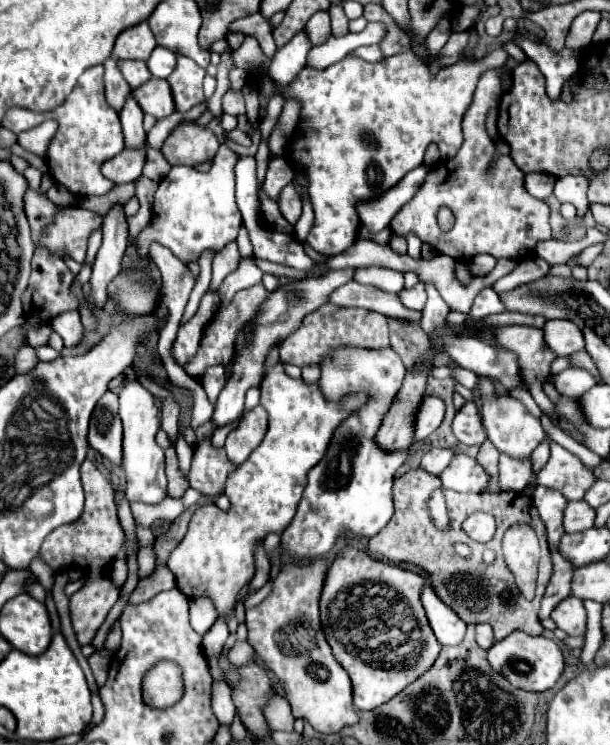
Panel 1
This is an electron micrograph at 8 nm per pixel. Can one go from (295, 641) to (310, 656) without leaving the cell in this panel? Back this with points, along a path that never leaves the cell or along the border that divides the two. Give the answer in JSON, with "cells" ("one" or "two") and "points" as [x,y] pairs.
{"cells":"one","points":[[302,649]]}

